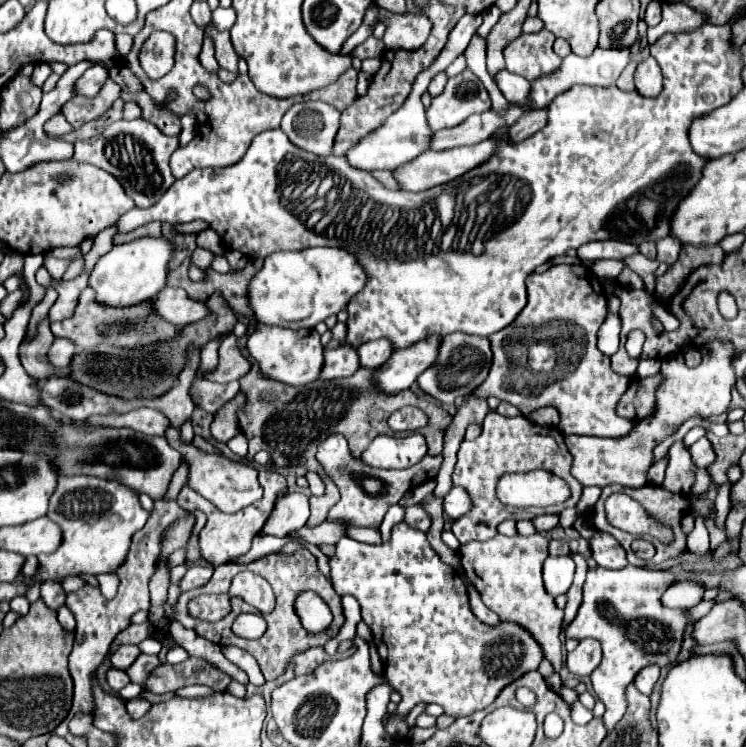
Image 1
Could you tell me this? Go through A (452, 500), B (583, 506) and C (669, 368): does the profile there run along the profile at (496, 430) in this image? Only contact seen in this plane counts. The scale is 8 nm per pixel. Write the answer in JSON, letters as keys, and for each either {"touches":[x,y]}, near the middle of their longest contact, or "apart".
{"A":{"touches":[469,497]},"B":{"touches":[579,497]},"C":{"touches":[571,462]}}

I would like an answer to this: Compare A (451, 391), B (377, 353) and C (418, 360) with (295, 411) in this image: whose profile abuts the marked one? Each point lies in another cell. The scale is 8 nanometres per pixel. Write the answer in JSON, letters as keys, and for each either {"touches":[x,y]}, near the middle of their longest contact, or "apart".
{"A":{"touches":[435,401]},"B":{"touches":[368,367]},"C":{"touches":[384,391]}}

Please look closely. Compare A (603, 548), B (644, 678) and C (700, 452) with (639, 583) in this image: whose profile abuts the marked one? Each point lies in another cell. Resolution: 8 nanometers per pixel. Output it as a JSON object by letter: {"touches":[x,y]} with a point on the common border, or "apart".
{"A":{"touches":[612,569]},"B":{"touches":[643,668]},"C":"apart"}

